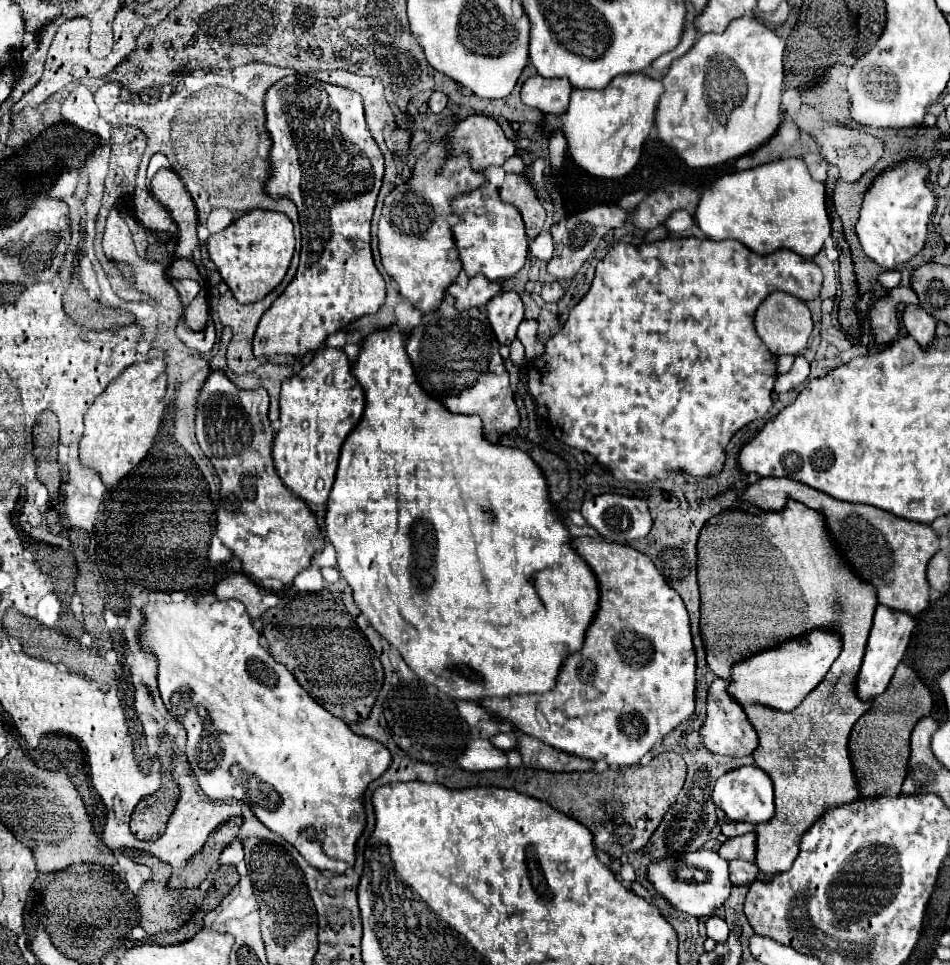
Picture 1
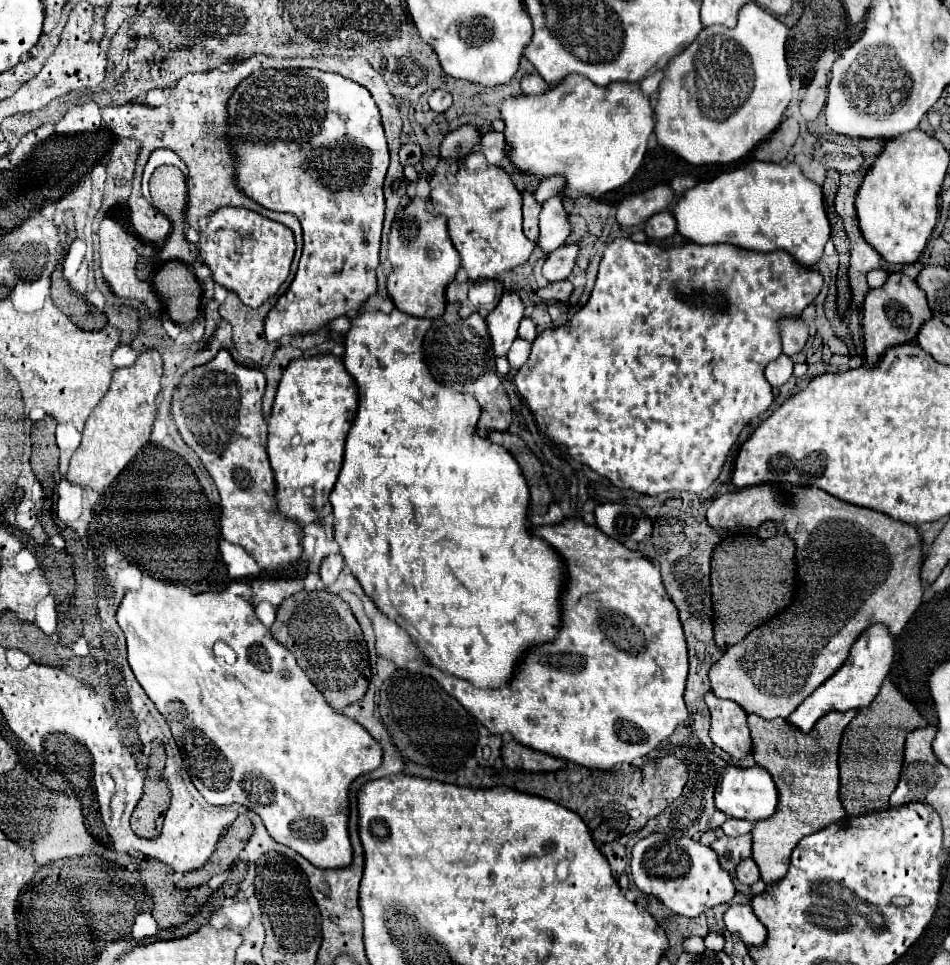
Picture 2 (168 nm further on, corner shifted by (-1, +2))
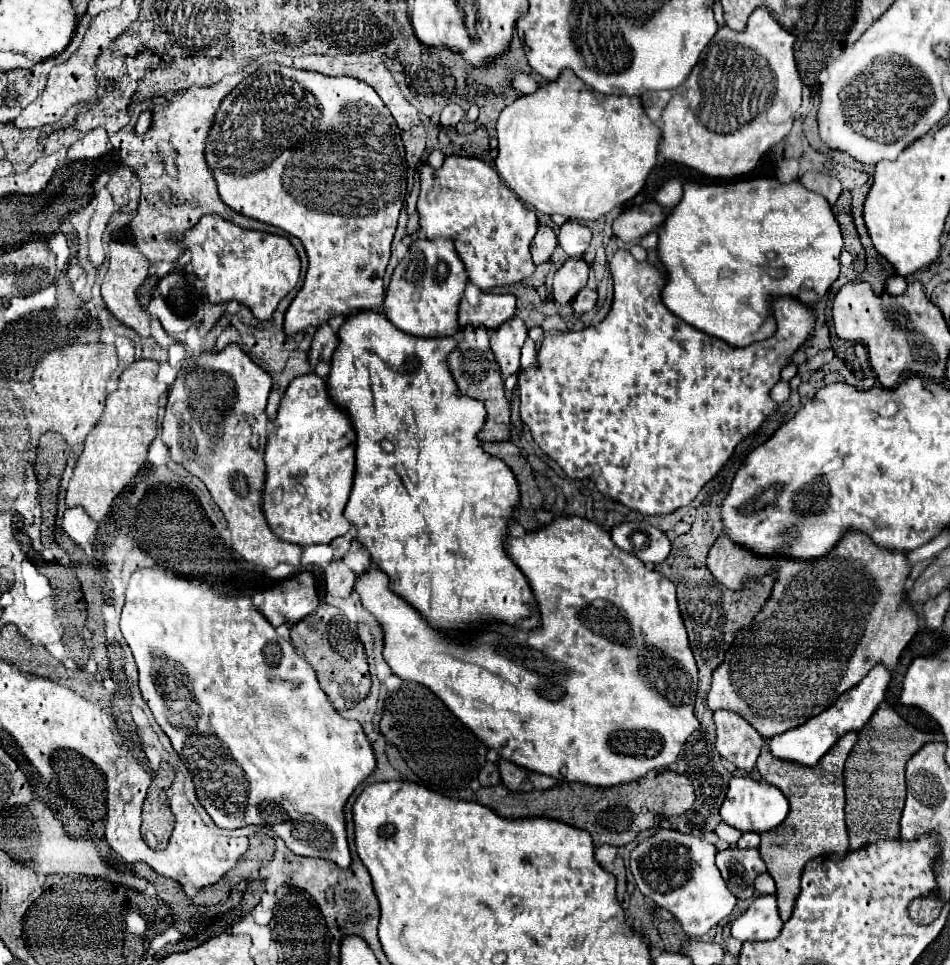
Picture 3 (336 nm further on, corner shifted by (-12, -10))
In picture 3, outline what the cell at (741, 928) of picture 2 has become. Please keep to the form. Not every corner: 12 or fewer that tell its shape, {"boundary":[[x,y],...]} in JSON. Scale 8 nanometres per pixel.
{"boundary":[[761,894],[733,922],[741,942],[779,936],[775,894]]}

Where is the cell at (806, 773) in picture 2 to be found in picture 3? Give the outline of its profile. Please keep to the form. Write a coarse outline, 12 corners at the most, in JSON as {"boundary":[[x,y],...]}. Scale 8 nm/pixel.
{"boundary":[[845,734],[815,768],[757,760],[789,800],[759,852],[791,918],[805,864],[845,854]]}

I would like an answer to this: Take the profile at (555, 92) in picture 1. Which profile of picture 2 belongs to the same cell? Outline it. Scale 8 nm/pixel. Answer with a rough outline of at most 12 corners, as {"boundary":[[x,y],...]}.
{"boundary":[[538,74],[522,78],[522,94],[544,94],[550,86]]}

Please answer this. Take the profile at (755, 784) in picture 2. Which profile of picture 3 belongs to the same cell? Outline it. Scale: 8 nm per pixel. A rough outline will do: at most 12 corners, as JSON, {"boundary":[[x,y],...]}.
{"boundary":[[731,778],[719,812],[741,832],[765,832],[789,812],[781,790]]}

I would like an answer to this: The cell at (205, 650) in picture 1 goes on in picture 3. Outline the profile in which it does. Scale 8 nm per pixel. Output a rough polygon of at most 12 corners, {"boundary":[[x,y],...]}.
{"boundary":[[141,568],[139,688],[225,830],[347,868],[359,722],[249,596]]}

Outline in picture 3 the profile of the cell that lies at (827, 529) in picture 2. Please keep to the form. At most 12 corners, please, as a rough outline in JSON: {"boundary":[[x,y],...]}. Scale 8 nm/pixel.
{"boundary":[[847,532],[829,556],[719,536],[733,592],[771,594],[713,672],[711,710],[763,738],[821,714],[919,618],[905,554]]}

